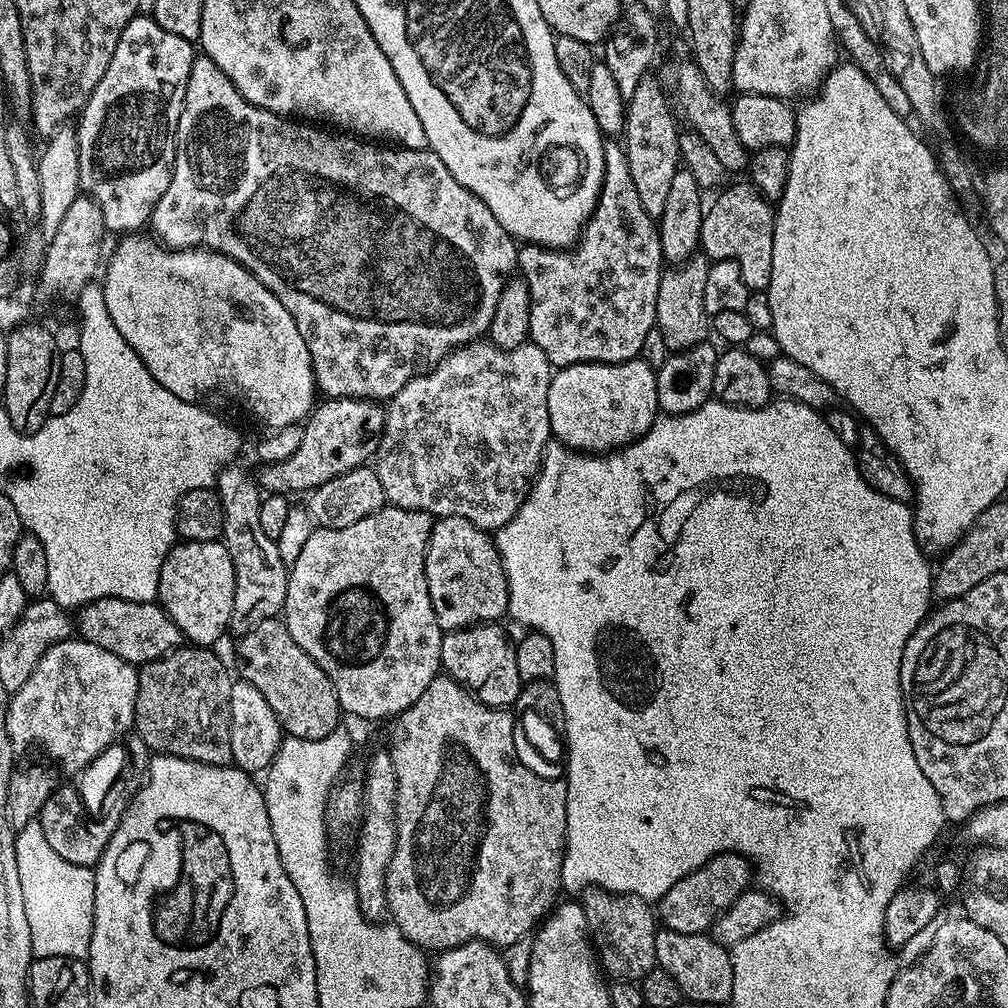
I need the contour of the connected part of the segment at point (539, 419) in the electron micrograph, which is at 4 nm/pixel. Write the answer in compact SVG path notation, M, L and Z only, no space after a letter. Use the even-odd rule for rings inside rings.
M473 342L453 350L439 364L421 371L413 380L406 382L406 386L402 386L402 390L398 390L398 394L387 401L382 438L374 457L374 470L378 474L378 482L382 482L385 501L393 508L429 512L434 518L461 516L489 534L495 533L497 528L504 528L506 522L515 518L522 502L528 497L544 460L544 450L553 439L550 410L546 406L546 394L550 390L553 371L554 365L546 358L546 354L542 354L537 344L527 342L516 349L500 349L491 342Z

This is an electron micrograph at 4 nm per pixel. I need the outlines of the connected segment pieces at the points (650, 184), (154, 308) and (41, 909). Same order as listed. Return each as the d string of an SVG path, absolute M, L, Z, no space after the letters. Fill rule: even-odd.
M649 74L638 82L638 87L634 90L632 97L629 97L624 109L624 130L622 133L622 143L626 162L630 162L630 175L634 181L634 190L638 190L638 202L642 202L642 210L654 218L666 210L666 197L670 195L670 186L674 182L674 174L677 168L681 167L680 158L680 132L676 128L677 115L670 105L666 89L655 75Z
M128 234L121 239L124 241L113 250L112 261L109 262L108 269L106 269L107 264L103 269L105 272L102 287L106 298L106 310L110 314L114 326L118 326L118 334L122 334L122 338L126 338L126 342L130 342L134 354L138 354L138 358L142 358L146 370L150 370L153 378L162 386L166 386L166 390L170 390L170 394L178 394L178 398L183 400L196 402L201 399L199 396L208 396L211 392L225 392L228 396L237 396L265 424L265 429L268 430L285 428L291 424L307 421L317 403L318 389L312 373L310 350L306 350L306 342L302 338L294 318L290 318L286 306L282 306L282 302L278 302L276 295L254 273L226 254L214 252L211 248L203 246L173 250L164 247L151 235L148 235L149 237L140 235L144 234Z
M39 819L26 822L26 826L17 831L16 849L33 953L37 957L87 957L94 922L95 871L86 866L74 866L74 862L66 862L66 858L58 855L50 842L46 842Z

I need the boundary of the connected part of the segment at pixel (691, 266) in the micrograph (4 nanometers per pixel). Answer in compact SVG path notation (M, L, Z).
M697 254L675 265L674 270L665 270L660 274L656 327L665 336L669 350L689 348L709 339L710 317L706 310L706 274L709 263L707 256Z

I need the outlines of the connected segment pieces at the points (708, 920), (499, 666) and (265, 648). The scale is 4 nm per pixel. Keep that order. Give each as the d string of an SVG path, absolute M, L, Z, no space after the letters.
M718 852L698 870L686 874L658 902L658 920L663 927L678 934L704 934L711 929L713 922L721 916L734 901L749 891L754 880L754 869L744 856L737 852Z
M485 622L467 628L459 628L456 632L445 632L444 641L442 642L442 654L440 655L441 669L460 683L463 688L467 688L473 696L477 696L482 703L491 708L508 708L515 705L516 699L520 697L522 687L513 641L511 639L508 641L507 634L499 628L500 626L496 622Z
M283 619L258 622L249 632L243 633L236 644L236 668L239 679L250 682L266 698L270 710L278 718L281 729L294 738L326 738L326 734L341 727L342 709L334 682L326 678L326 670L294 642Z

